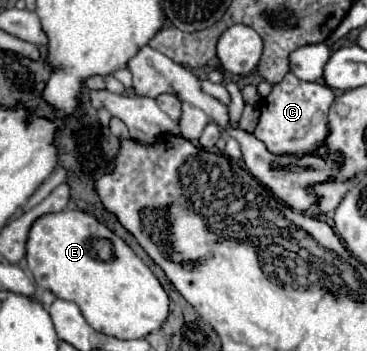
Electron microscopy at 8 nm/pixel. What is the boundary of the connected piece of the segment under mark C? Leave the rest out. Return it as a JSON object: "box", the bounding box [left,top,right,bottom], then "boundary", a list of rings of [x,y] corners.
{"box":[255,73,335,159],"boundary":[[[287,73],[271,93],[259,105],[259,123],[255,127],[255,137],[265,143],[265,147],[275,155],[317,155],[327,159],[327,137],[331,133],[327,113],[335,99],[335,91],[325,83],[301,81],[293,73]]]}

